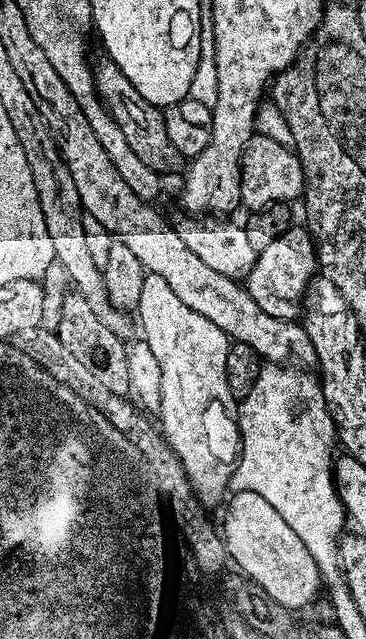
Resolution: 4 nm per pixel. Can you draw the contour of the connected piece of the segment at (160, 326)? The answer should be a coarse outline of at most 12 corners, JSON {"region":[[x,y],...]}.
{"region":[[147,274],[137,315],[160,365],[157,426],[199,502],[240,454],[232,340]]}

